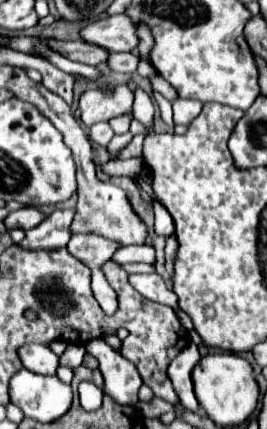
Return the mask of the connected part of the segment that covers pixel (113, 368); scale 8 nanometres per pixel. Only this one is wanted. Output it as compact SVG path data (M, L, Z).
M94 338L94 342L84 344L86 352L98 360L98 368L110 386L104 386L104 392L114 398L118 404L136 406L138 390L142 386L142 378L132 362L128 362L120 352L114 352L102 338Z

